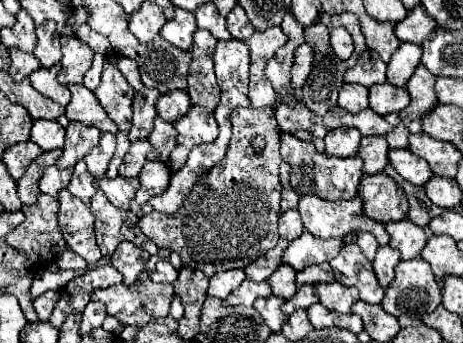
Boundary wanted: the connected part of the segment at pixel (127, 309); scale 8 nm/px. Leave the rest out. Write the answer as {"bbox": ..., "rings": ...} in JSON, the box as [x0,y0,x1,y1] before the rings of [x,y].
{"bbox":[91,269,173,327],"rings":[[[144,269],[137,281],[131,287],[119,283],[107,289],[97,289],[91,299],[93,301],[103,301],[107,307],[109,315],[115,315],[123,325],[133,325],[133,327],[143,327],[145,323],[149,323],[155,317],[163,317],[169,311],[169,301],[173,297],[173,285],[169,283],[154,283],[150,279],[152,271]]]}

